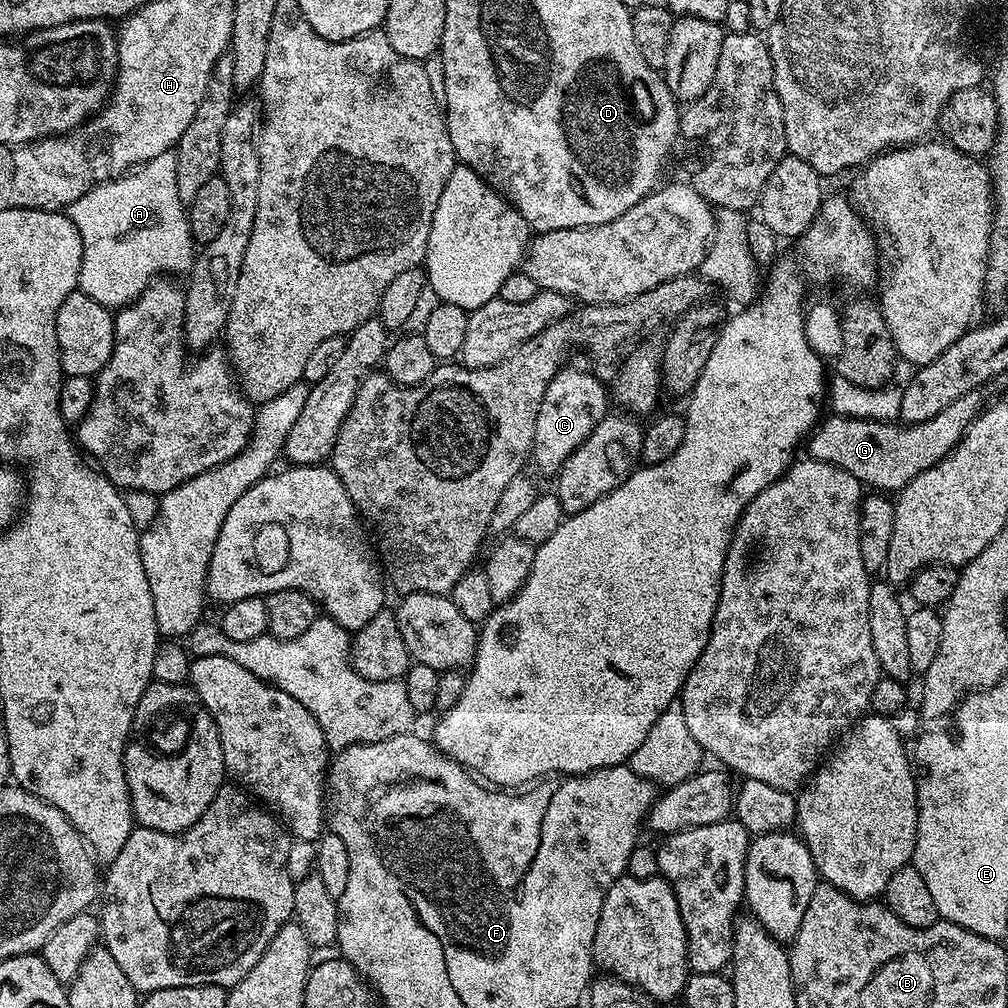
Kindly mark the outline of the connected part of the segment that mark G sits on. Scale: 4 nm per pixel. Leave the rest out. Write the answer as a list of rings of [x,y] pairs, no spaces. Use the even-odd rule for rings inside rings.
[[[979,391],[962,394],[958,398],[954,398],[954,402],[950,402],[950,406],[945,406],[938,414],[934,414],[934,418],[917,424],[885,422],[883,420],[851,420],[835,414],[825,415],[820,423],[812,429],[806,441],[807,455],[813,460],[833,464],[854,474],[854,478],[858,478],[861,485],[868,487],[869,484],[872,487],[869,489],[879,490],[884,494],[899,493],[900,489],[907,486],[911,480],[918,478],[918,474],[922,474],[922,470],[928,470],[930,466],[942,462],[942,458],[946,458],[956,449],[958,442],[964,437],[968,427],[972,425],[972,421],[982,411],[980,395]]]

